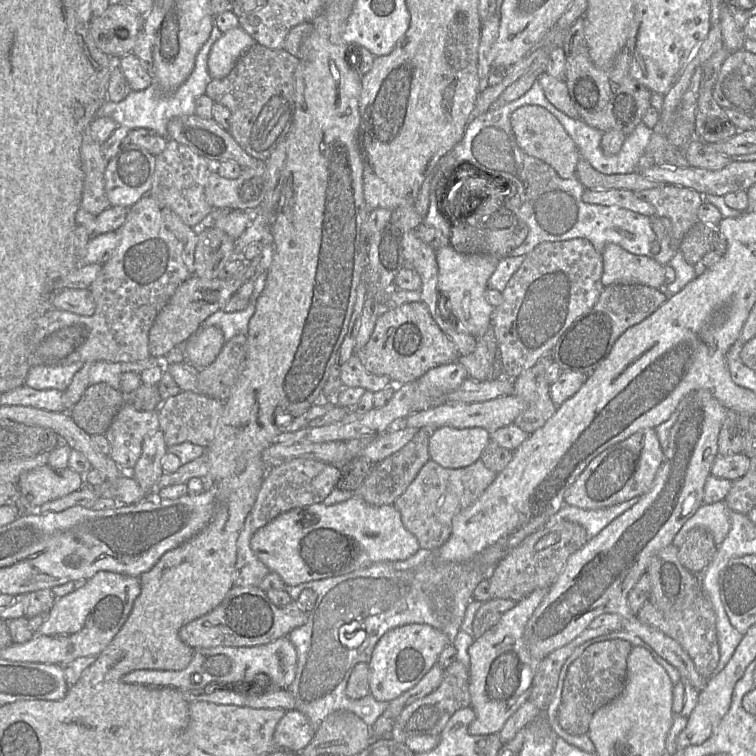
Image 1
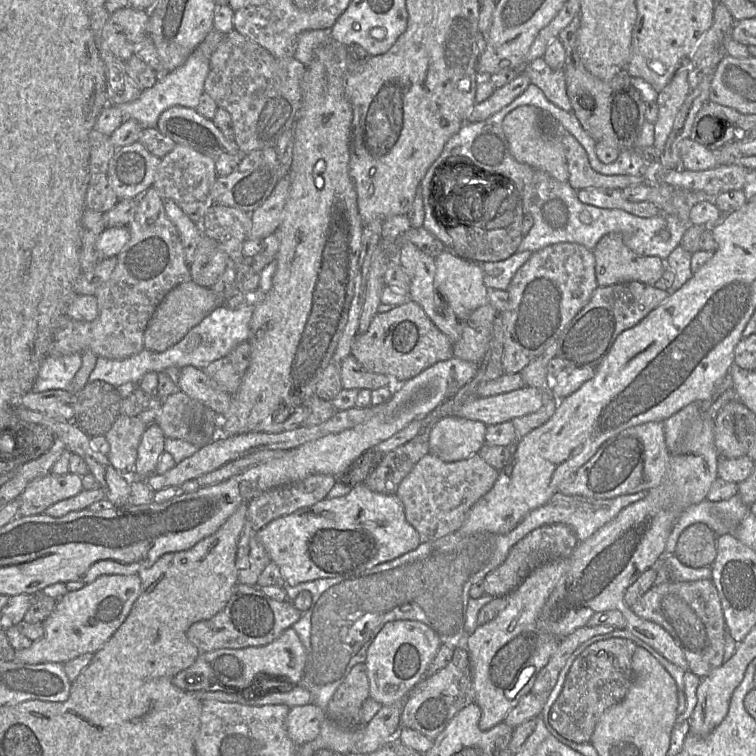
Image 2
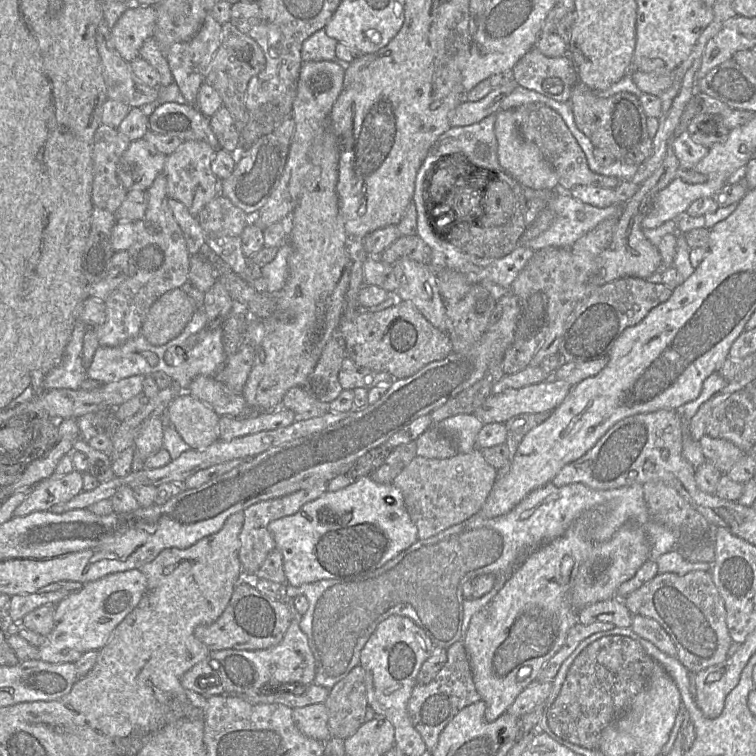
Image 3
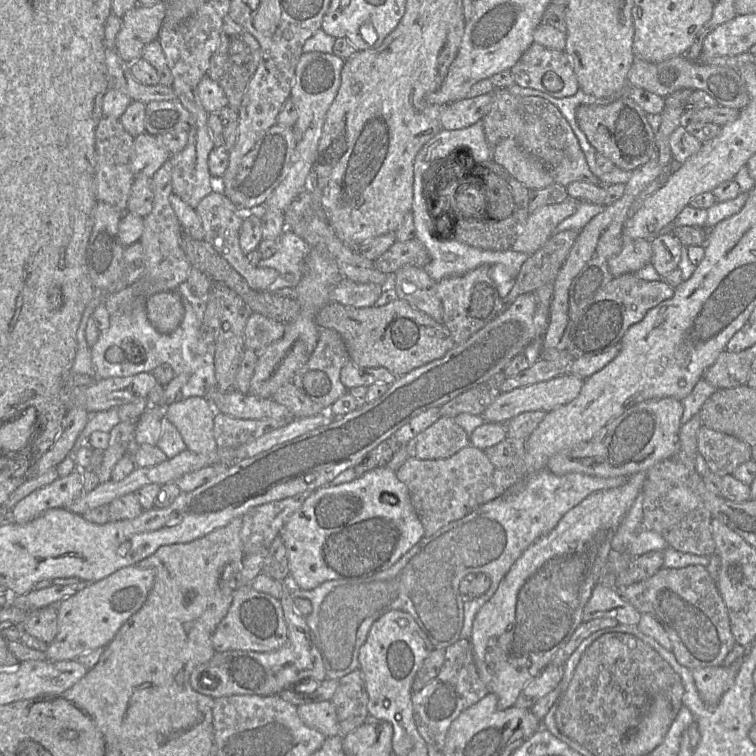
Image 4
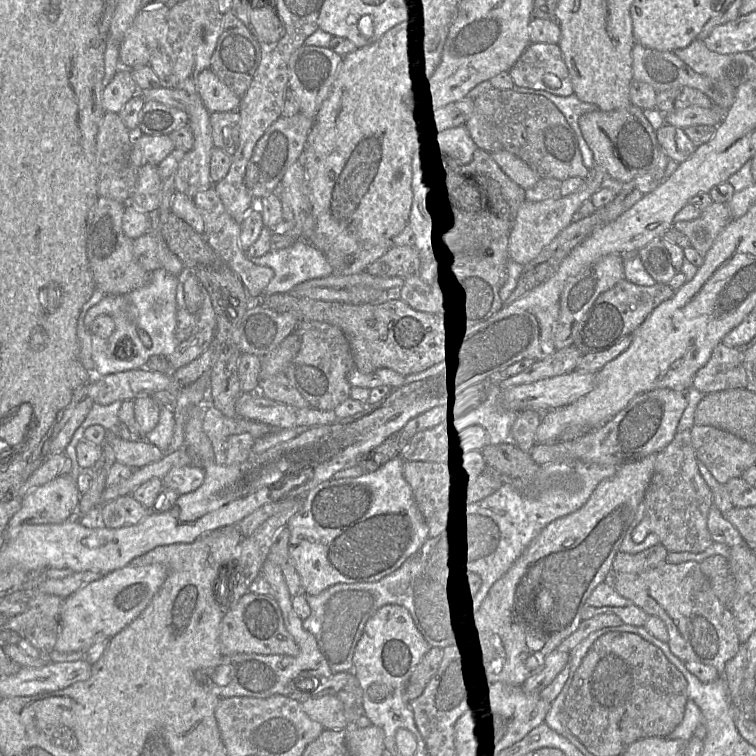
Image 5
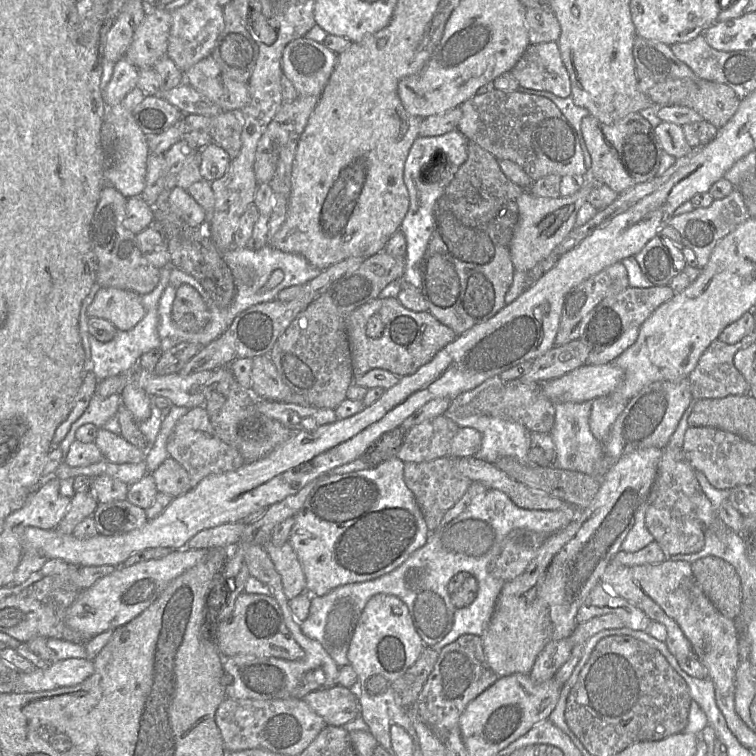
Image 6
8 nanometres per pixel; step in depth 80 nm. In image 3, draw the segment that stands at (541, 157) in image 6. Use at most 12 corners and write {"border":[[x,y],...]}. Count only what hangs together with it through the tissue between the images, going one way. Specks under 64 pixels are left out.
{"border":[[539,102],[516,107],[521,135],[540,149],[558,186],[615,189],[590,170],[563,118]]}

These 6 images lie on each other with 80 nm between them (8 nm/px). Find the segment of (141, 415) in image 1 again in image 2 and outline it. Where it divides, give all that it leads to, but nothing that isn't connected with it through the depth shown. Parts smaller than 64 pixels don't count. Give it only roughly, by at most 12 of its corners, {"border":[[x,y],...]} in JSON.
{"border":[[120,414],[105,434],[106,456],[120,473],[133,474],[147,426]]}

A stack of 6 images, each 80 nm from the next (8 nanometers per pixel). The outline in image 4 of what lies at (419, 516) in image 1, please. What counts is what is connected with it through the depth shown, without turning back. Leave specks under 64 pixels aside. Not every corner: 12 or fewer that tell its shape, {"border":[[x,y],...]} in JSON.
{"border":[[468,445],[409,457],[407,486],[427,537],[479,507],[495,469]]}

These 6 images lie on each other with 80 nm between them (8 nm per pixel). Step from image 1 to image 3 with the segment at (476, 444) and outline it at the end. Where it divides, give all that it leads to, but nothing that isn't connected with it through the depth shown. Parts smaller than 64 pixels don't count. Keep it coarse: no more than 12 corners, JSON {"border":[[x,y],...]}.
{"border":[[457,414],[433,426],[453,439],[459,453],[477,447],[484,424]]}

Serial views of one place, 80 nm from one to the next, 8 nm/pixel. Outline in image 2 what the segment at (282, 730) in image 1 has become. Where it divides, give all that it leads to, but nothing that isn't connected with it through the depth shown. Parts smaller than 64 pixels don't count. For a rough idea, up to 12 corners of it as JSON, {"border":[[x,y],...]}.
{"border":[[315,704],[290,708],[285,729],[301,746],[317,737],[325,710]]}

